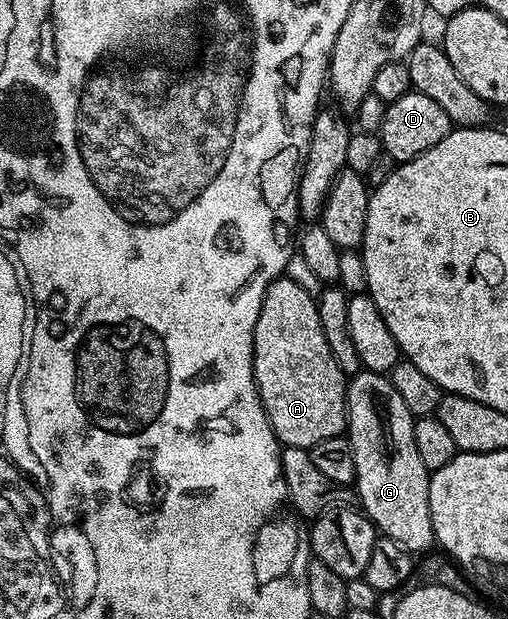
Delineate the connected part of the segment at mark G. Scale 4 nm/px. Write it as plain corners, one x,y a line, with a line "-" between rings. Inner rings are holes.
361,369
359,374
348,378
348,424
346,437
352,445
356,481
354,490
360,493
359,505
368,519
383,537
394,540
401,548
420,556
433,549
436,533
430,516
430,472
418,457
414,444
414,415
406,408
402,396
394,392
391,377

